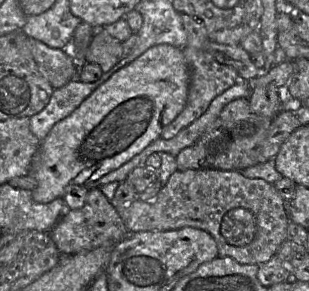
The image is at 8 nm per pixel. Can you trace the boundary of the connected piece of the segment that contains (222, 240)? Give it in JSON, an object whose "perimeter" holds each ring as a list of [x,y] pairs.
{"perimeter":[[[217,169],[177,170],[161,188],[158,195],[150,202],[138,199],[117,209],[128,231],[133,233],[144,231],[168,231],[193,227],[207,231],[216,241],[218,255],[232,257],[240,264],[258,264],[267,262],[281,244],[287,239],[289,216],[285,210],[285,201],[275,186],[263,179],[249,179],[241,171]]]}

